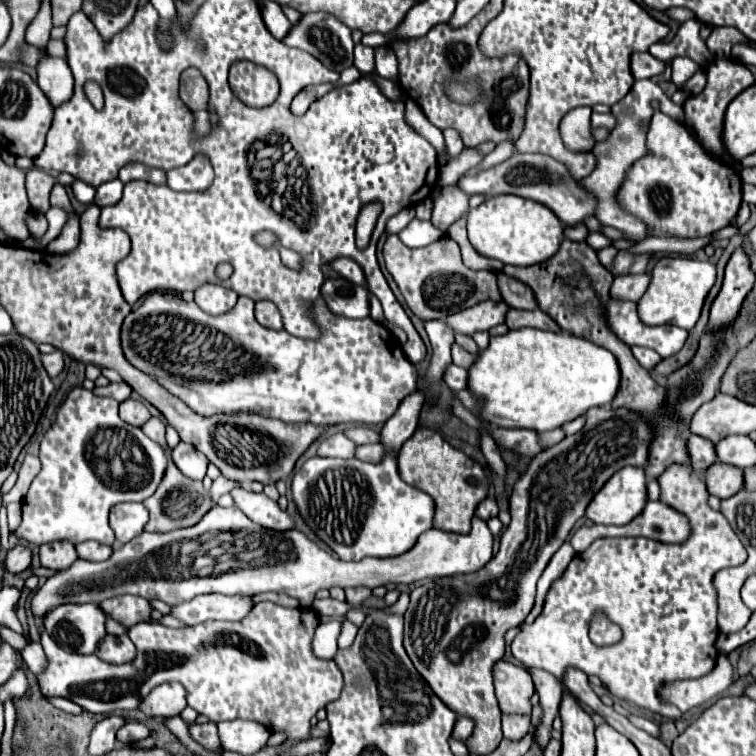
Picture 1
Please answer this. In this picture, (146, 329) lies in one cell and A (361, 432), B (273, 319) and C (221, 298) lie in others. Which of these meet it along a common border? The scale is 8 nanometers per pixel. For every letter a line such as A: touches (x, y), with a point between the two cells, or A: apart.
A: touches (360, 424)
B: touches (261, 323)
C: touches (215, 315)

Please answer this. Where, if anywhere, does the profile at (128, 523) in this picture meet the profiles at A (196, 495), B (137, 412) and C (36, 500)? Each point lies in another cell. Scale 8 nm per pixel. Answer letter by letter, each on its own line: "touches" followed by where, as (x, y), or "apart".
A: touches (148, 515)
B: apart
C: touches (108, 517)

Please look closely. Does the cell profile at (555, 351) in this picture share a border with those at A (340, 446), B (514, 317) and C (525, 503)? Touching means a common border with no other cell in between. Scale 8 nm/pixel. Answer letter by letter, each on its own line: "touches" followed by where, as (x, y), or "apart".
A: apart
B: touches (535, 328)
C: touches (597, 406)

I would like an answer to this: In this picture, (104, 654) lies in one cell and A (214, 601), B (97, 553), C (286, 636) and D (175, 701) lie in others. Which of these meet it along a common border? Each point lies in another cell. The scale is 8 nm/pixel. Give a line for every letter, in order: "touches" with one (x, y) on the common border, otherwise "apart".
A: apart
B: apart
C: touches (112, 663)
D: apart

